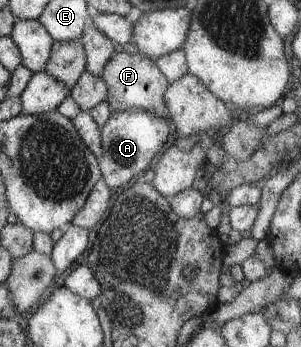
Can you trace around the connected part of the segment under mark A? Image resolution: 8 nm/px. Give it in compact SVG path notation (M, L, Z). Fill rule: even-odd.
M131 109L125 110L124 112L112 112L111 117L105 122L105 125L102 125L100 127L100 132L102 139L103 155L101 155L101 157L98 159L98 166L102 171L102 178L106 181L106 184L111 189L119 189L119 187L123 187L125 183L129 183L129 181L131 181L131 179L135 177L137 173L141 173L141 171L147 171L149 168L153 167L153 163L156 161L155 155L159 155L159 151L165 151L165 149L170 144L167 139L169 139L169 133L173 133L173 126L171 125L169 119L159 117L153 112L148 112L141 109Z

